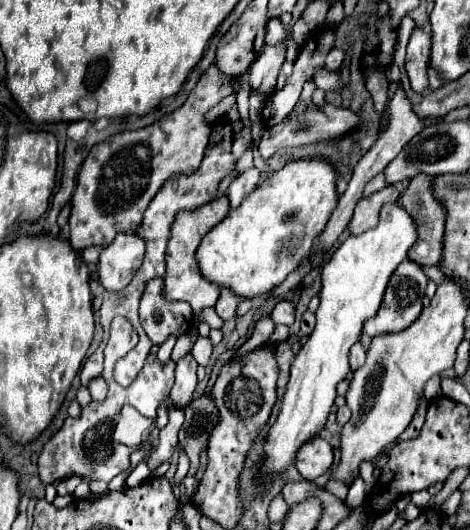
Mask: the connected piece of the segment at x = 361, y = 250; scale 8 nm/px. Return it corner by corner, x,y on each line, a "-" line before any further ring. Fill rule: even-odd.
390,204
382,208
380,214
380,222
374,230
366,230
358,236
348,236
340,248
330,256
330,260
322,266
320,278
322,278
322,290
320,290
320,306
316,310
316,328
310,334
308,342
300,348
300,352
296,354
296,358
292,360
290,366
290,380
280,404
280,414
276,418
276,422
270,426
262,450
264,456
260,460
260,472
258,472
258,482
262,486
262,492
270,488
270,484
290,468
290,464
296,462
296,454
300,452
300,448
310,442
312,438
318,436
318,432
324,428
330,408
334,406
336,400
336,386
352,372
350,370
350,362
348,362
348,354
354,342
360,340
362,334
362,326
364,320
368,320
370,316
374,316
380,308
384,290
388,286
388,280
392,276
392,272
398,268
398,264
402,260
408,258
408,250
410,246
416,242
418,234
416,234
416,226
412,222
412,216
400,208
398,204

